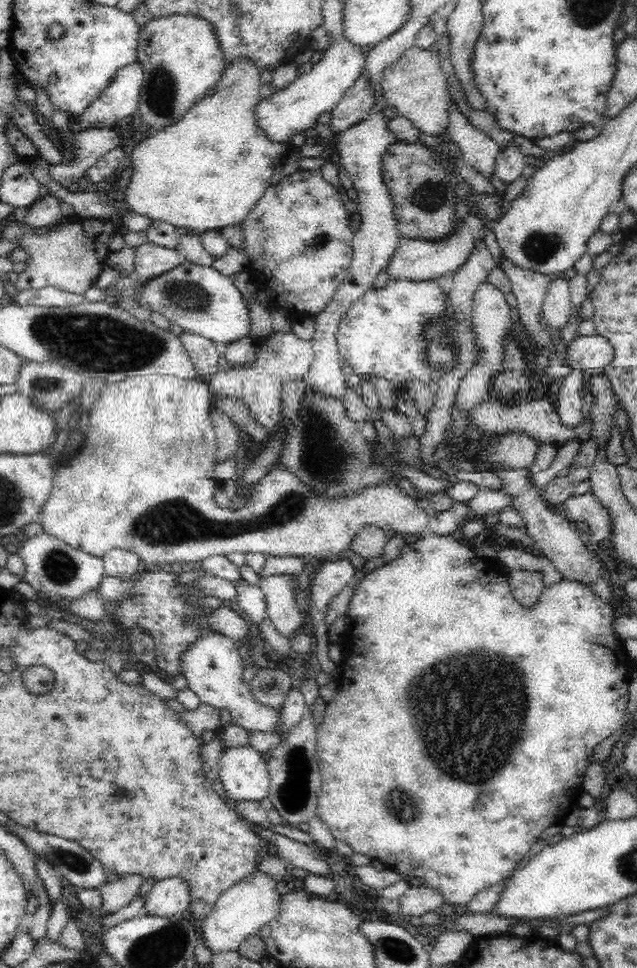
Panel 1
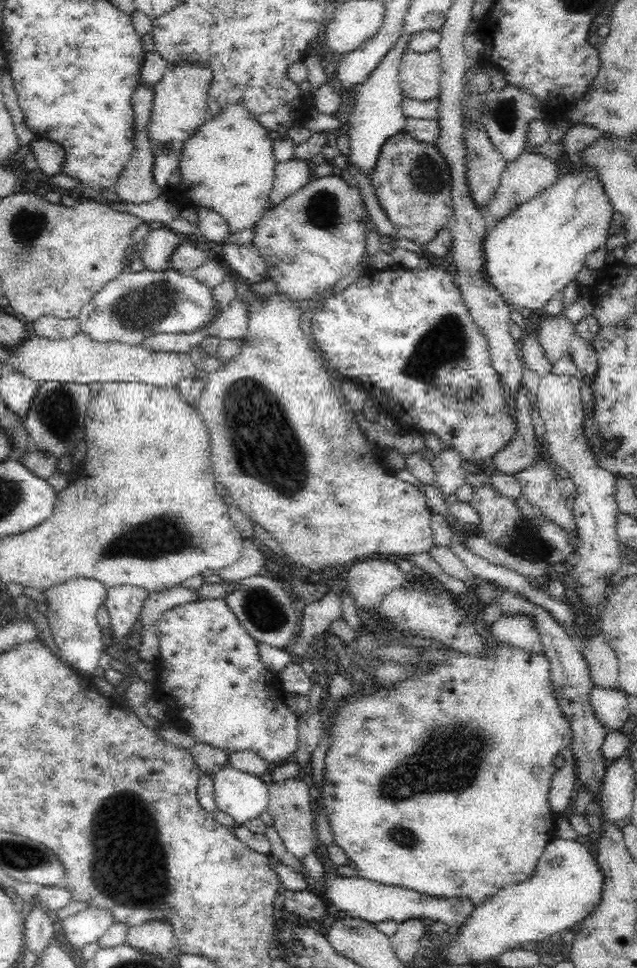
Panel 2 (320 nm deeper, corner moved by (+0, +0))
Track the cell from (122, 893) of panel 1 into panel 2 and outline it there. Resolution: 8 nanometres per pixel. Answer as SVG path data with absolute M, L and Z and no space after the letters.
M94 907L61 920L62 930L68 942L77 951L87 944L96 943L98 939L114 924L112 913Z

